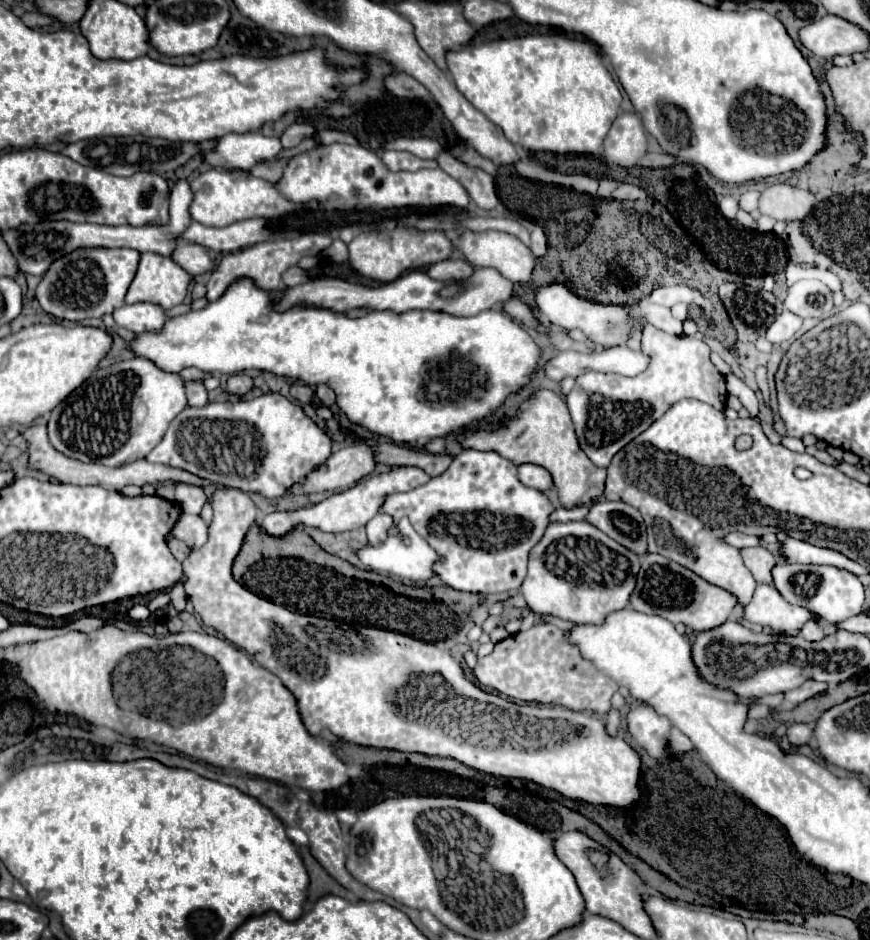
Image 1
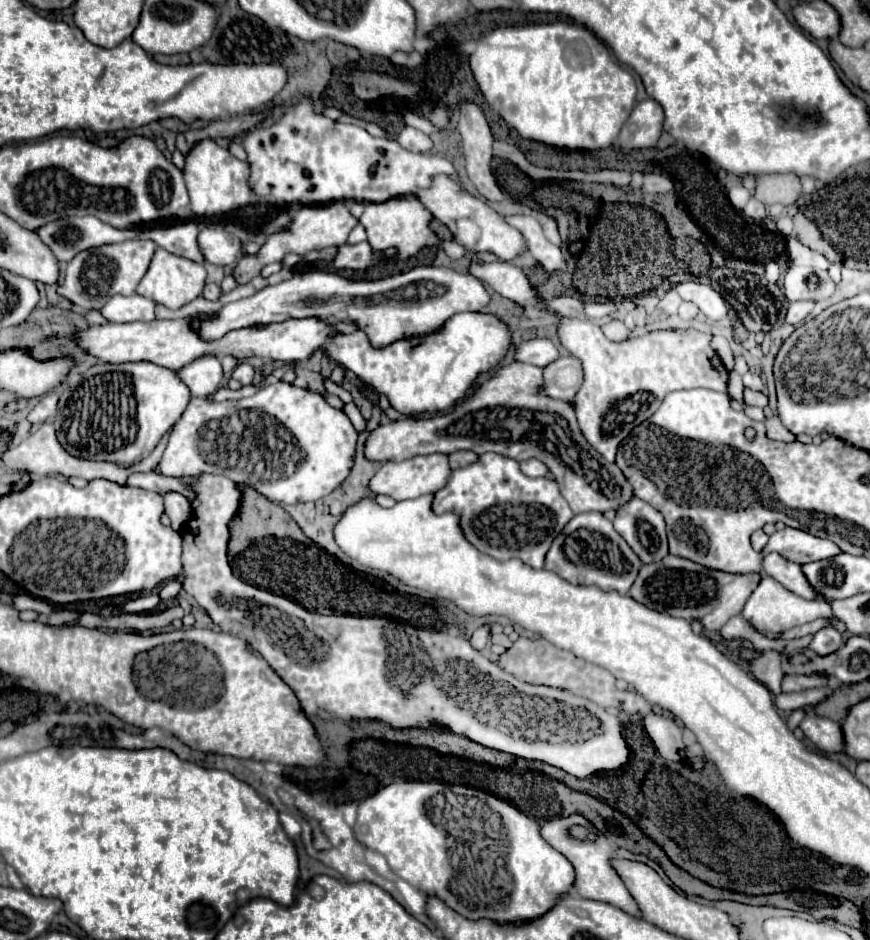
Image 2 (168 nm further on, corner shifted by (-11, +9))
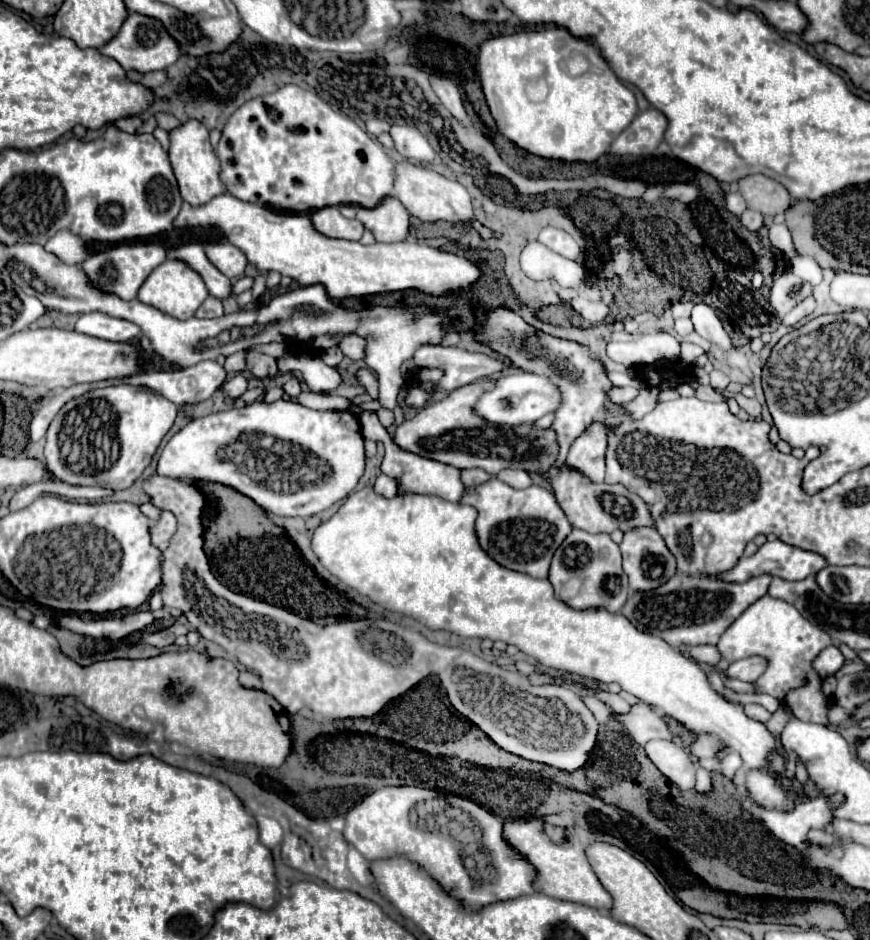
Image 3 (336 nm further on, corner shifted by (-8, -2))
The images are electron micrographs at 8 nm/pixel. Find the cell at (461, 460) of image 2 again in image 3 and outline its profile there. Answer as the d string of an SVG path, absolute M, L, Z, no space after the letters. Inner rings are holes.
M463 469L461 479L463 479L465 487L477 487L477 485L489 481L491 475L487 471L481 471L481 469Z

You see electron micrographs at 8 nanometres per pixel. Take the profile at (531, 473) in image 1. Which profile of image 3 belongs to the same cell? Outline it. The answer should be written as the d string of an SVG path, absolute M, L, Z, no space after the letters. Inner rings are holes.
M505 469L505 471L499 471L495 477L515 489L525 489L531 485L531 477L523 469Z

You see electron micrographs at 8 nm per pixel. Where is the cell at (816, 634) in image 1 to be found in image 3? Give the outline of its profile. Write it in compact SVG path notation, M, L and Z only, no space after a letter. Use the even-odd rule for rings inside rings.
M831 645L831 647L827 647L827 649L823 649L823 651L819 653L819 657L815 659L813 667L815 667L815 671L825 679L825 677L829 677L829 675L835 675L835 673L843 667L843 663L845 663L843 653L839 651L839 647Z

